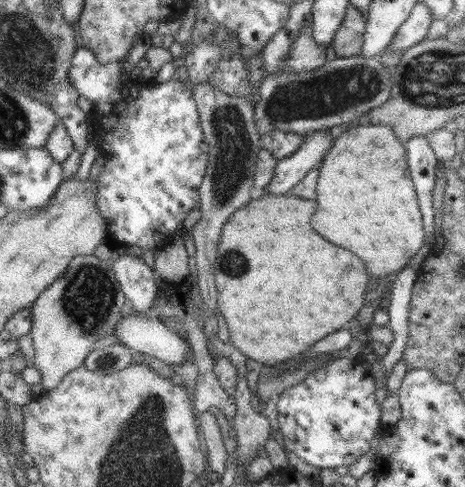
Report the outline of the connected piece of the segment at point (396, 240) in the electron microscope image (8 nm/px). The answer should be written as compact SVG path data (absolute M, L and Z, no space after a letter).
M351 125L346 132L339 134L333 147L325 155L318 167L316 184L317 208L311 217L311 226L325 240L351 250L357 254L367 267L368 274L378 281L384 281L386 275L398 272L426 244L424 226L421 224L421 212L417 204L417 194L409 178L404 143L396 138L394 131L386 125Z

